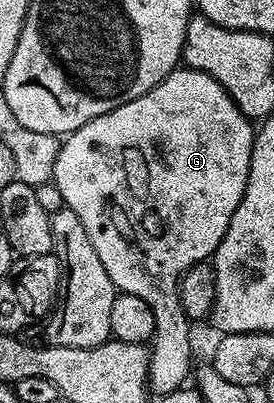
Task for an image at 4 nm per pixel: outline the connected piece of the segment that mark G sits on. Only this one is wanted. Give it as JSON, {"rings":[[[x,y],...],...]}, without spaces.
{"rings":[[[176,68],[164,80],[160,80],[160,84],[144,92],[144,96],[136,96],[136,100],[128,100],[128,104],[120,104],[120,108],[112,108],[112,112],[104,112],[104,116],[96,116],[96,120],[88,120],[88,124],[84,124],[79,130],[65,135],[64,141],[58,147],[52,181],[56,188],[60,188],[65,209],[80,216],[80,224],[84,224],[84,229],[88,231],[88,240],[92,240],[92,248],[96,248],[96,256],[100,256],[104,272],[108,272],[115,291],[140,296],[140,300],[144,300],[144,304],[152,308],[155,335],[170,334],[170,342],[174,346],[189,344],[192,326],[178,295],[182,274],[188,272],[188,268],[192,268],[197,262],[207,261],[220,244],[220,240],[224,240],[224,232],[228,232],[232,216],[246,191],[255,133],[251,119],[247,118],[244,112],[240,112],[232,96],[228,96],[228,92],[219,82],[212,80],[212,76],[199,70]]]}

